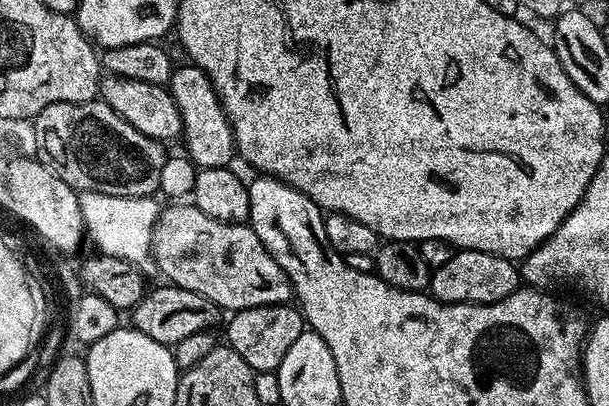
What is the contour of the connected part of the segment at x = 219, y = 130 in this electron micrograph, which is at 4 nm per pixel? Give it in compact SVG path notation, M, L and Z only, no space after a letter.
M184 63L173 68L170 92L184 124L182 141L188 144L186 153L192 164L200 169L223 169L231 166L233 164L231 162L232 156L235 158L238 153L236 135L232 132L232 124L228 121L228 112L224 109L224 104L220 101L220 96L216 93L215 87L212 86L212 81L195 63Z

